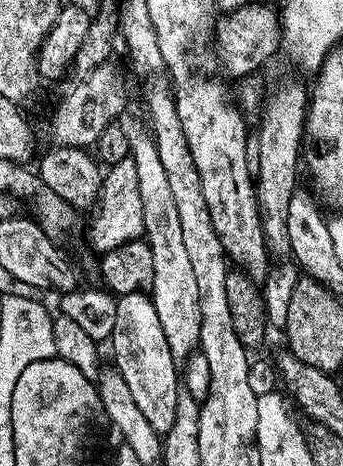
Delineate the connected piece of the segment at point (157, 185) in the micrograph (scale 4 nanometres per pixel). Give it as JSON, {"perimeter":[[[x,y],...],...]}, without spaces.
{"perimeter":[[[129,127],[126,139],[137,174],[138,207],[144,213],[143,235],[152,259],[150,295],[154,309],[158,312],[158,319],[162,322],[162,331],[169,343],[170,354],[176,362],[184,362],[200,347],[197,281],[194,279],[189,255],[186,254],[185,243],[182,242],[181,223],[165,167],[158,158],[153,137],[144,128],[143,130]]]}

